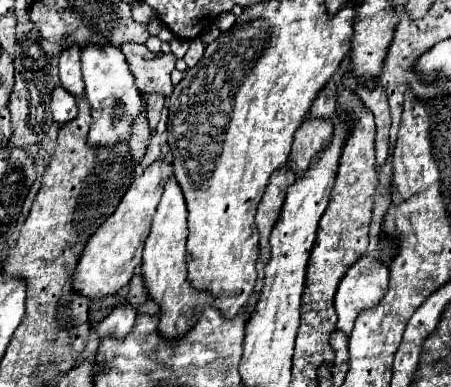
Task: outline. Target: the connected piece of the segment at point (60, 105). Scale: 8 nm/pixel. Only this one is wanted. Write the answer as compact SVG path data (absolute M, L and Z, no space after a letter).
M58 86L52 92L50 110L52 110L52 116L54 116L56 122L66 124L72 118L76 118L76 114L78 114L78 110L76 110L76 98L70 92L66 92L62 86Z

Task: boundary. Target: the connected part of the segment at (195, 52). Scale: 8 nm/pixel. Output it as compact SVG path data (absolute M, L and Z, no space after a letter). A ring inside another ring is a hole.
M194 38L192 42L190 42L190 48L188 48L188 52L186 52L186 56L184 56L184 60L186 60L186 64L188 64L188 68L192 68L200 58L202 58L202 54L204 54L204 42L200 40L200 38Z

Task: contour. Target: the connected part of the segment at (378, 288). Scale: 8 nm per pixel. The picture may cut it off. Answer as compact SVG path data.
M364 256L360 262L350 266L338 284L334 300L338 330L350 334L356 316L366 308L374 308L386 290L388 266L384 266L382 260L376 260L376 256Z

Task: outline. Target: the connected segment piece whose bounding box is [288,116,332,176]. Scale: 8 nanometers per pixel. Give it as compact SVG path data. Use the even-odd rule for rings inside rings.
M304 118L304 124L294 132L290 168L300 176L308 170L312 158L328 144L332 138L332 120L326 118Z

